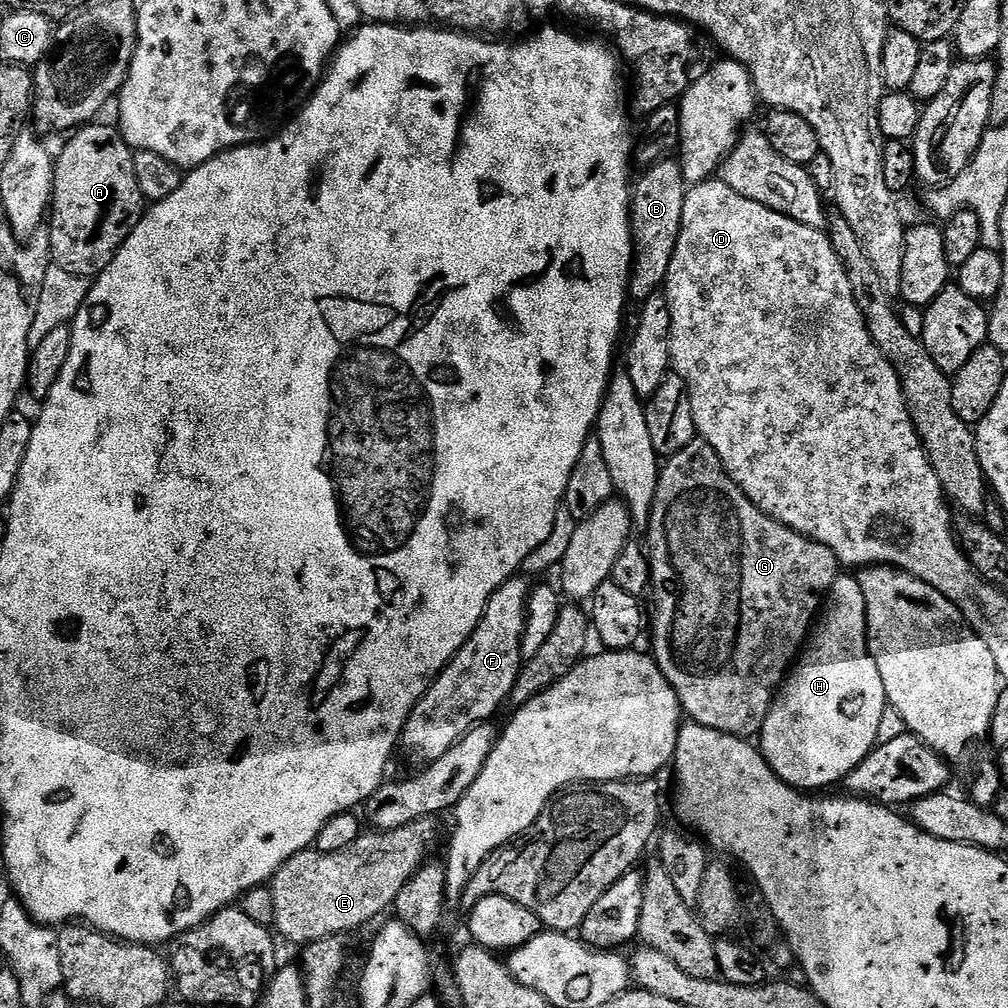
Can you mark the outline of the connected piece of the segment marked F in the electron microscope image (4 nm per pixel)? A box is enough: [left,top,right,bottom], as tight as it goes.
[402,596,528,758]

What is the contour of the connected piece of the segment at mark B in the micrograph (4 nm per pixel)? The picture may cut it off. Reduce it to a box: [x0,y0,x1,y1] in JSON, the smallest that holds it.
[630,158,689,302]

